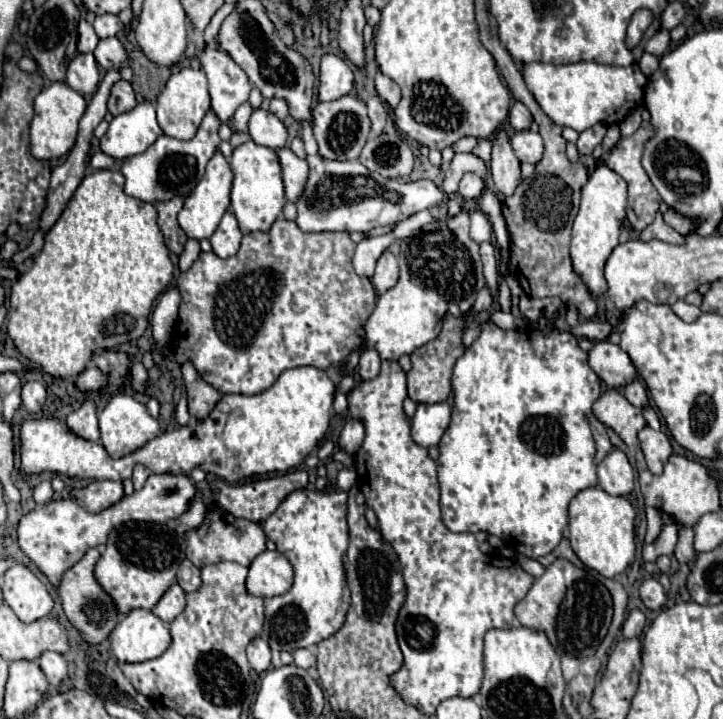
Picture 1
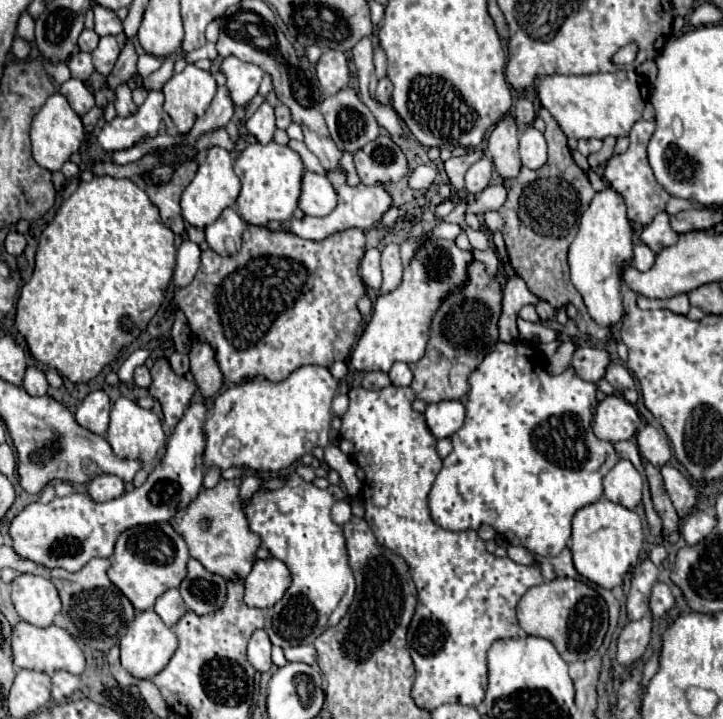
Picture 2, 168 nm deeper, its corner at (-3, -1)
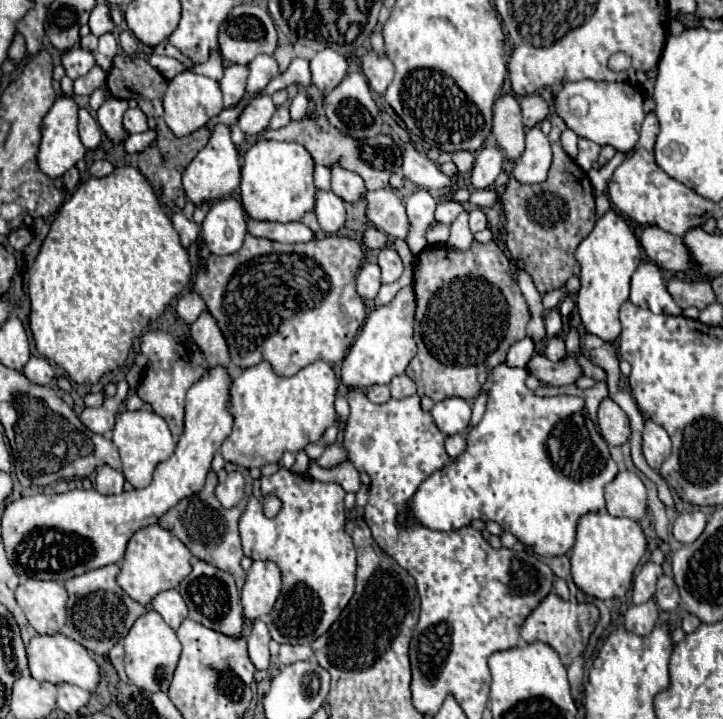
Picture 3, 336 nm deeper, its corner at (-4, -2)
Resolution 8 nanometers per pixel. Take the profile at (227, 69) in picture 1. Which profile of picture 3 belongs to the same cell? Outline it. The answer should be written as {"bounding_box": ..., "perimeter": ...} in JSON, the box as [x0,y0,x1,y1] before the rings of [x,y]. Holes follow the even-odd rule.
{"bounding_box":[246,56,278,94],"perimeter":[[[256,56],[248,64],[248,80],[246,80],[246,94],[260,92],[274,76],[278,74],[278,64],[272,56]]]}

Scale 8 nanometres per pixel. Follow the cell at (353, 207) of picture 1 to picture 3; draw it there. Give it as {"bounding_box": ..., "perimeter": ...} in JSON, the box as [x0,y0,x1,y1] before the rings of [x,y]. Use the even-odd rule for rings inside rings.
{"bounding_box":[248,220,316,242],"perimeter":[[[248,220],[248,232],[260,238],[270,238],[276,242],[310,242],[316,234],[304,226],[302,222],[288,222],[288,224],[278,224],[278,222],[258,222],[258,220]]]}

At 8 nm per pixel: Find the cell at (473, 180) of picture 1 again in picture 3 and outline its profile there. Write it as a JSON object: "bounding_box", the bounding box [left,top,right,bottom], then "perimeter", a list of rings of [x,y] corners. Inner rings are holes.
{"bounding_box":[470,144,502,190],"perimeter":[[[488,144],[484,146],[478,154],[476,154],[476,162],[474,162],[474,168],[470,172],[472,176],[472,186],[474,188],[480,188],[480,190],[486,190],[494,184],[494,180],[498,178],[500,174],[500,168],[502,168],[502,152],[496,144]]]}

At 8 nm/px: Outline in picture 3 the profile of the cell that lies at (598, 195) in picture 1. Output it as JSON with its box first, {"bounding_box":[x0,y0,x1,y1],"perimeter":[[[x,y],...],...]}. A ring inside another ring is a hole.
{"bounding_box":[576,210,640,342],"perimeter":[[[614,210],[602,214],[590,234],[578,244],[576,260],[580,264],[580,292],[578,292],[578,310],[586,332],[600,336],[606,342],[614,342],[620,336],[618,310],[628,300],[630,276],[640,264],[640,246],[628,224]]]}

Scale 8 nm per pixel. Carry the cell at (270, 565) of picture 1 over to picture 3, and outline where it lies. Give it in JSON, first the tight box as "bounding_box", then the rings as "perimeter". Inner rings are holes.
{"bounding_box":[242,562,282,620],"perimeter":[[[254,562],[242,588],[242,606],[248,620],[268,614],[280,596],[282,572],[274,562]]]}

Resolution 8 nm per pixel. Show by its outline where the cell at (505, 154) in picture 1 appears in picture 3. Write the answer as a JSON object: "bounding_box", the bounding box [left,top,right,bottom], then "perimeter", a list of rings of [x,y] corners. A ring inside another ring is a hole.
{"bounding_box":[494,96,524,162],"perimeter":[[[500,96],[494,104],[494,138],[498,148],[510,162],[522,156],[524,148],[524,124],[520,116],[520,106],[514,96]]]}

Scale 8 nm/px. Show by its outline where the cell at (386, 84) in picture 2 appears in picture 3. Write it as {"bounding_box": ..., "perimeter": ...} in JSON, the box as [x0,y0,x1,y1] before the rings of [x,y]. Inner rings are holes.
{"bounding_box":[362,52,394,94],"perimeter":[[[368,52],[362,58],[362,70],[364,76],[368,78],[368,84],[374,92],[384,94],[386,88],[390,86],[390,80],[394,80],[394,66],[388,58],[380,58],[374,52]]]}

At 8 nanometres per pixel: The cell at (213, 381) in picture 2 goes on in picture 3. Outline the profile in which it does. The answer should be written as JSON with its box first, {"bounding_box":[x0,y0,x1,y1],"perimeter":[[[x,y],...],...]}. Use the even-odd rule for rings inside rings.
{"bounding_box":[190,312,230,370],"perimeter":[[[202,312],[200,318],[190,326],[190,334],[204,354],[206,370],[216,368],[216,366],[222,366],[222,368],[230,366],[226,340],[224,340],[216,320],[208,312]]]}

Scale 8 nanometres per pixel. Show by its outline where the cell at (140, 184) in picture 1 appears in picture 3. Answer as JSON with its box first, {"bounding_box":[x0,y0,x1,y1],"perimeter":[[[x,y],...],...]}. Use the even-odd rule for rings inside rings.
{"bounding_box":[220,64,248,108],"perimeter":[[[232,64],[224,70],[224,78],[220,80],[220,88],[222,88],[222,94],[224,94],[224,108],[238,104],[246,96],[246,92],[244,92],[246,76],[248,76],[246,66]]]}

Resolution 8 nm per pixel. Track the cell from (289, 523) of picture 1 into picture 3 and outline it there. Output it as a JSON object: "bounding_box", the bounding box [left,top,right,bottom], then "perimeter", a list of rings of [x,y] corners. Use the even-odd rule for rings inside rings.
{"bounding_box":[240,468,356,644],"perimeter":[[[280,468],[274,476],[262,478],[260,482],[264,494],[276,494],[282,500],[282,510],[276,518],[270,520],[262,514],[260,502],[250,496],[248,506],[240,518],[240,538],[246,556],[252,556],[252,560],[272,560],[282,570],[282,594],[276,600],[274,610],[270,612],[270,636],[278,644],[312,644],[334,624],[334,620],[340,616],[340,612],[346,608],[354,594],[356,550],[350,536],[344,532],[346,492],[340,484],[324,484],[318,480],[310,480],[286,468]]]}

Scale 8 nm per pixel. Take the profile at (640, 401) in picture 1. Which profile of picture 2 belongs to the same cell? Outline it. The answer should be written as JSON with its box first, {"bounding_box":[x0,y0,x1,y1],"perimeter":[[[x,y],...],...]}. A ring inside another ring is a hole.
{"bounding_box":[605,363,633,389],"perimeter":[[[609,363],[607,371],[605,371],[605,379],[615,387],[615,389],[633,389],[633,377],[629,375],[627,367],[617,365],[617,363]]]}

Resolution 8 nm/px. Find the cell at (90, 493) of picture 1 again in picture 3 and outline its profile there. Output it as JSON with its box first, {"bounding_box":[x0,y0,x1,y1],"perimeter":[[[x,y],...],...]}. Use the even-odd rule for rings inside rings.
{"bounding_box":[96,466,124,496],"perimeter":[[[102,466],[96,472],[96,490],[102,492],[104,496],[110,494],[122,494],[122,486],[124,486],[124,474],[110,468],[110,466]]]}

